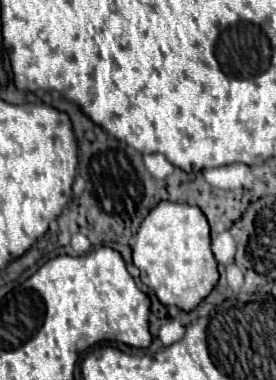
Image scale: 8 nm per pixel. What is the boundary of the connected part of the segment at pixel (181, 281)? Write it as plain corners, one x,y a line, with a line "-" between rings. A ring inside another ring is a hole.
159,202
143,220
139,226
139,232
135,236
133,244
133,264
141,272
141,282
155,292
159,302
163,306
177,306
183,312
191,312
217,284
219,270
215,256
209,248
209,224
203,216
203,212
197,206
189,204
175,204
175,202

